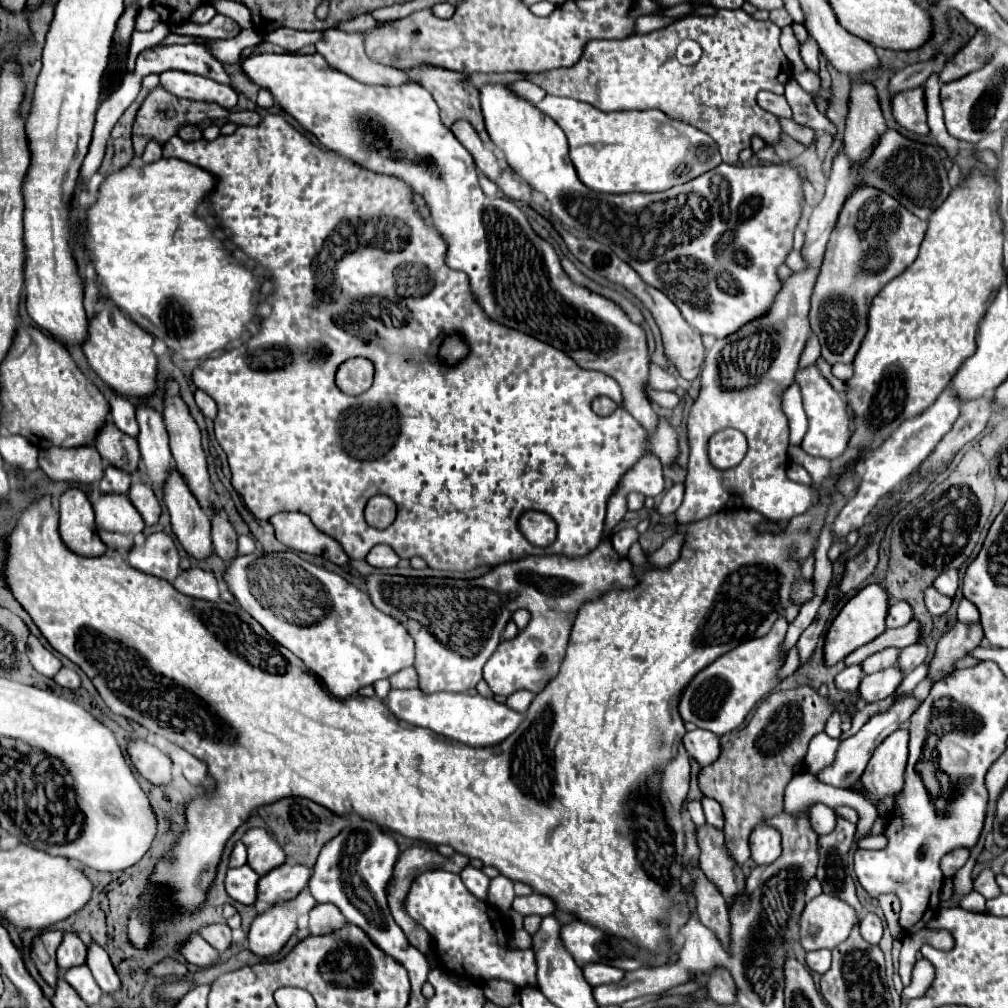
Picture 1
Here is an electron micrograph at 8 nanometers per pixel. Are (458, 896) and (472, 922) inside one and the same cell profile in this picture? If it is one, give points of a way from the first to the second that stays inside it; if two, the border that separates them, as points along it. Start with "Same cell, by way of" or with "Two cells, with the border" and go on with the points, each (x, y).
Same cell, by way of (466, 909)

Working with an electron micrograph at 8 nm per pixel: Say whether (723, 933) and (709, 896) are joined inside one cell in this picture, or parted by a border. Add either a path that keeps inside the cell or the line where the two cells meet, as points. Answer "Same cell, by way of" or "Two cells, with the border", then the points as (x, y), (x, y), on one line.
Same cell, by way of (723, 913)

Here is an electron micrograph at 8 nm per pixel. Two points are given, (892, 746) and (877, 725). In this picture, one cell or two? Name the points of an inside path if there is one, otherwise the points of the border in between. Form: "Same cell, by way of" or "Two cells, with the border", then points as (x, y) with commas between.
Two cells, with the border (860, 778), (874, 750), (892, 732), (900, 729)

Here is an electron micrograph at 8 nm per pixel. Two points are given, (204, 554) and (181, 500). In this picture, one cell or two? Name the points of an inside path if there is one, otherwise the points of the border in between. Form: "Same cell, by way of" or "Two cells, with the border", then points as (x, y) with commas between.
Same cell, by way of (186, 541)

